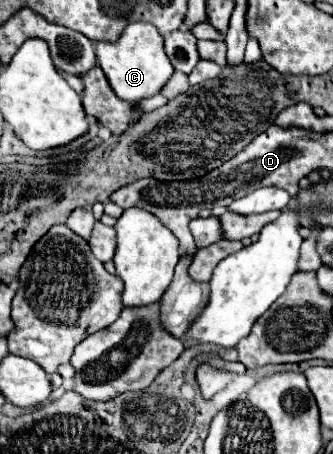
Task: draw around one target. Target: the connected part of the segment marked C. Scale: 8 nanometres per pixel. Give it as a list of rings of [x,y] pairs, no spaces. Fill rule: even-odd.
[[[148,22],[128,24],[116,42],[106,42],[106,40],[96,42],[96,56],[98,56],[98,64],[104,70],[112,90],[116,92],[118,98],[126,102],[138,102],[142,98],[150,98],[158,94],[174,72],[164,52],[162,36]]]

